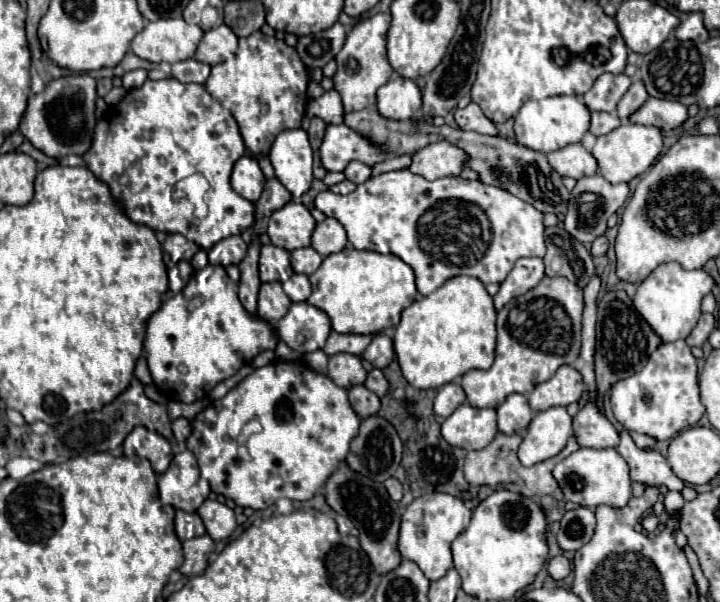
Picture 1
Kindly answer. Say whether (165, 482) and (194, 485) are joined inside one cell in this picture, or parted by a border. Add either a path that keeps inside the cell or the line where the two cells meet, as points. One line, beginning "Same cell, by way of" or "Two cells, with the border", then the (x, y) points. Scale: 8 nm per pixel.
Same cell, by way of (190, 493)

